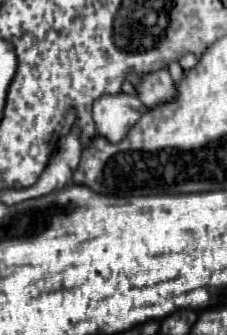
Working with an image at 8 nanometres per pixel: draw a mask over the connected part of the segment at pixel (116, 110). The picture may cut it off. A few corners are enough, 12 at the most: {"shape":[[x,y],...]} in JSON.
{"shape":[[102,96],[98,136],[120,142],[148,108],[138,96]]}

